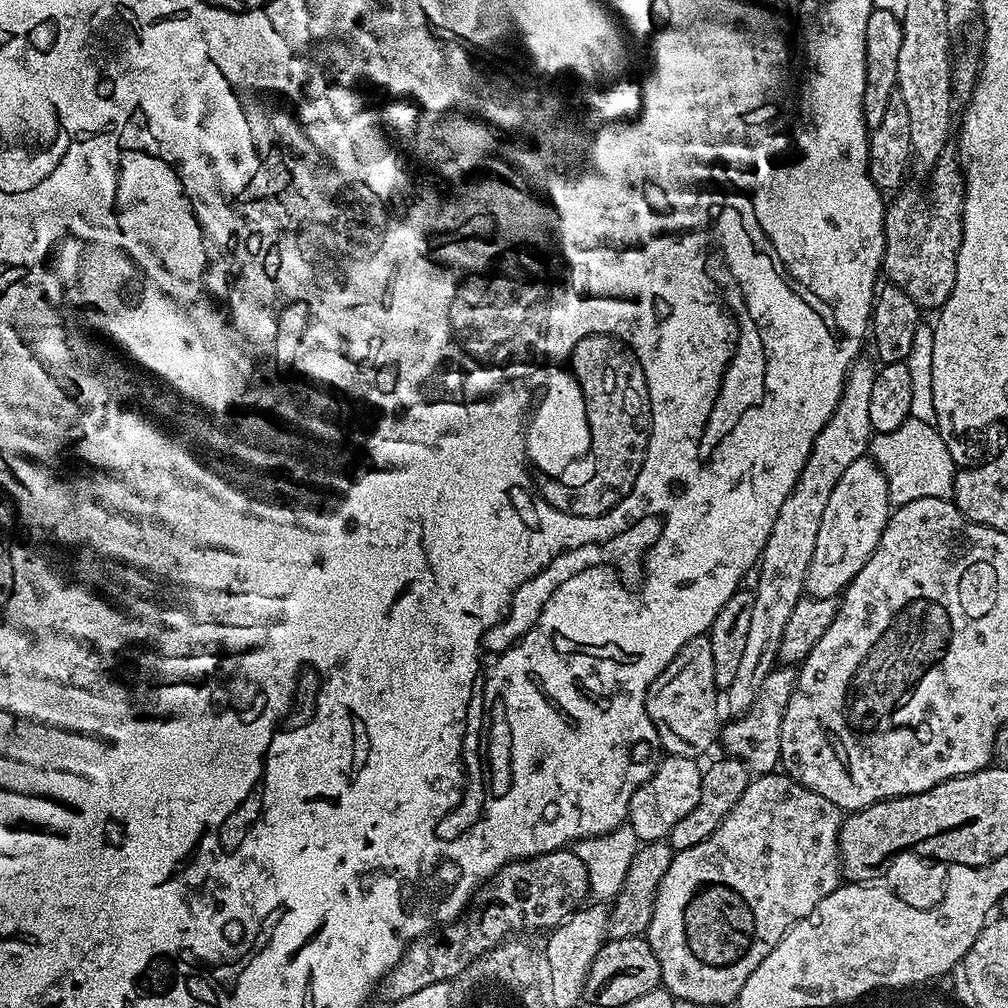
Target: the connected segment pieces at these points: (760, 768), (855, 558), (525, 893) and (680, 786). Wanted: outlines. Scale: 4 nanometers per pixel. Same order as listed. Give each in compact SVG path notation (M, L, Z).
M777 666L770 674L766 674L766 682L762 690L758 690L758 698L750 706L750 710L739 713L732 721L725 723L720 729L719 743L733 760L741 760L748 767L749 773L763 774L774 772L781 767L780 747L782 746L782 718L786 714L786 706L790 702L790 694L798 683L798 672L792 666Z
M867 455L858 458L858 462L853 462L842 473L822 513L818 543L814 545L814 558L810 560L804 583L807 595L830 598L843 593L858 570L866 566L870 554L874 554L893 507L888 497L886 474L882 474L882 470Z
M562 847L531 860L515 860L514 863L501 868L487 884L481 887L463 917L443 929L444 937L441 940L432 940L436 938L413 940L404 957L394 966L392 973L380 981L378 996L381 996L385 1002L391 1002L406 998L431 984L453 981L456 975L461 974L462 970L470 965L470 962L486 954L491 948L498 947L509 938L515 937L515 932L528 932L531 928L544 928L543 930L557 928L581 907L589 896L586 868L575 850Z
M665 755L654 774L634 794L628 807L627 823L632 826L640 842L662 840L674 830L681 818L686 818L694 806L698 806L698 794L702 794L701 765L691 756Z

